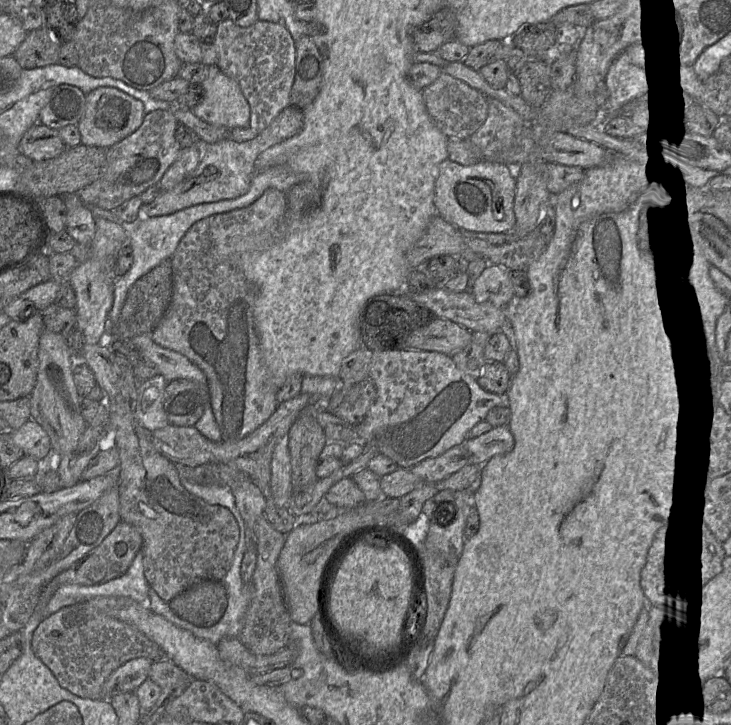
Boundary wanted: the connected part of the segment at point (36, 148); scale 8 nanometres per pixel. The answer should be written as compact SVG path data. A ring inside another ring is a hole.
M36 123L21 138L18 152L33 161L44 161L60 156L67 148L59 130Z

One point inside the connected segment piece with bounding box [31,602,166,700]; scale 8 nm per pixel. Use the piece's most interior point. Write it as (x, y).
(82, 647)

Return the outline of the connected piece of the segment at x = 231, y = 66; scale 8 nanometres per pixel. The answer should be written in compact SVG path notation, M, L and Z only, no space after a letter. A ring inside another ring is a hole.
M231 19L224 20L218 23L217 32L215 36L214 46L216 48L216 52L218 55L217 66L226 76L234 79L238 82L244 97L250 106L250 124L249 128L253 131L256 131L256 136L262 132L278 114L285 108L291 106L290 104L290 93L294 82L295 77L295 58L296 58L296 49L295 49L295 41L291 37L289 31L283 26L272 23L268 21L257 20L253 25L249 27L239 27L237 26Z

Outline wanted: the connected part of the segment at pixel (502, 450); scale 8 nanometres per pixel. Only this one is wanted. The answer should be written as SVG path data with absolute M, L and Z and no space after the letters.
M499 426L491 431L467 439L464 443L470 455L470 463L484 465L493 457L509 453L515 446L515 439L509 426Z

